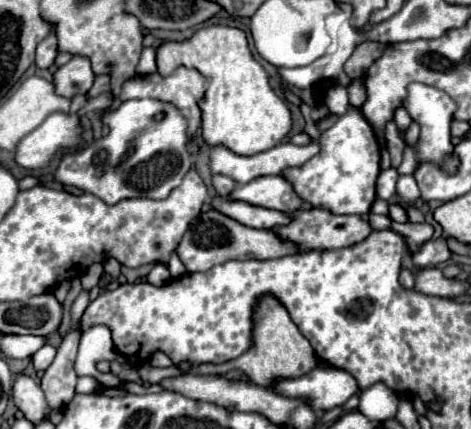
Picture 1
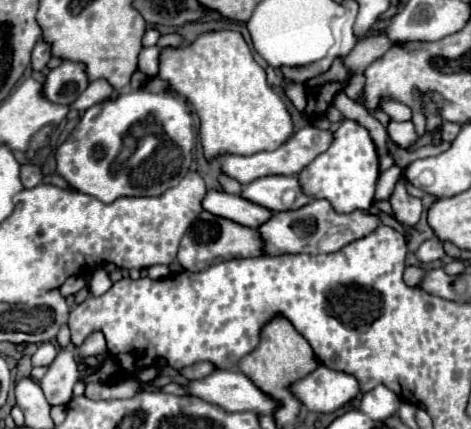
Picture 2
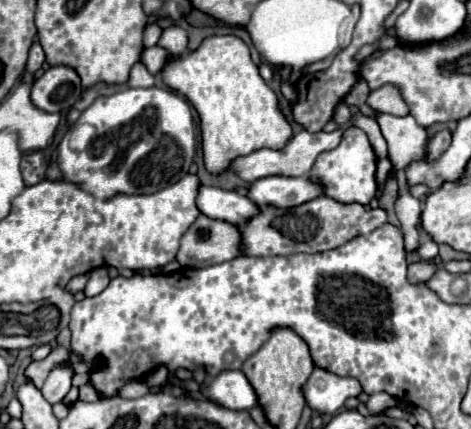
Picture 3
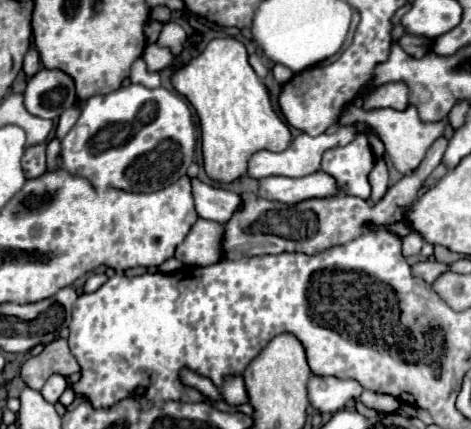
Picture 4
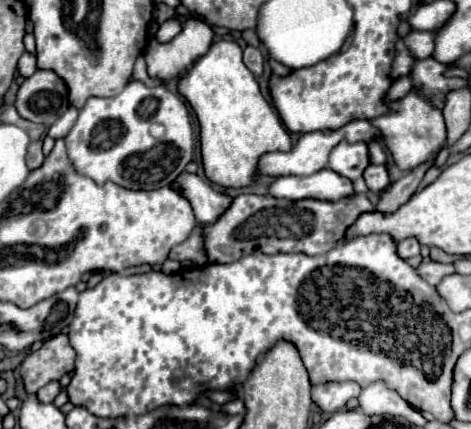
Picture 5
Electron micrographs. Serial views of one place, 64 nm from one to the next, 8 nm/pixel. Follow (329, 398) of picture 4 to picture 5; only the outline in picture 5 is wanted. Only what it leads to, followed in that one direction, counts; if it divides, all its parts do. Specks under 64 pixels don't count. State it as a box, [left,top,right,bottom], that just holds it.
[312,382,360,412]

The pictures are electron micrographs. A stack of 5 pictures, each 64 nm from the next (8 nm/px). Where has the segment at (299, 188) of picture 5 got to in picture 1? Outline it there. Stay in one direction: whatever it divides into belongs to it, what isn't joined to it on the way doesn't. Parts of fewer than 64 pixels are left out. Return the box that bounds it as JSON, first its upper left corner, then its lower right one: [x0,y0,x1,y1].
[228,176,302,214]

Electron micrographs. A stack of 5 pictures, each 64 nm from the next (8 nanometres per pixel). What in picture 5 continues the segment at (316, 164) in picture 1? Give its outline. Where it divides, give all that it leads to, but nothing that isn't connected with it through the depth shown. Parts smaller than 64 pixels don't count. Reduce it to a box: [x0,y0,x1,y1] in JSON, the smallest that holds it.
[328,142,370,194]

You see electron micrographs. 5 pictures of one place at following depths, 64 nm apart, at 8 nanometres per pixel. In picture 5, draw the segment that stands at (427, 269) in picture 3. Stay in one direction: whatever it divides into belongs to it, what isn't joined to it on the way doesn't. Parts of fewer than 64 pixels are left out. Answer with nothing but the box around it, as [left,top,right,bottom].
[416,262,454,286]

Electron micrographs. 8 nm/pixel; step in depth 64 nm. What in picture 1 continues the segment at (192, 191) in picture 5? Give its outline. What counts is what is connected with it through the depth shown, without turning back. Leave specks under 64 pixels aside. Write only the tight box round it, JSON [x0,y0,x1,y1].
[210,198,292,230]

